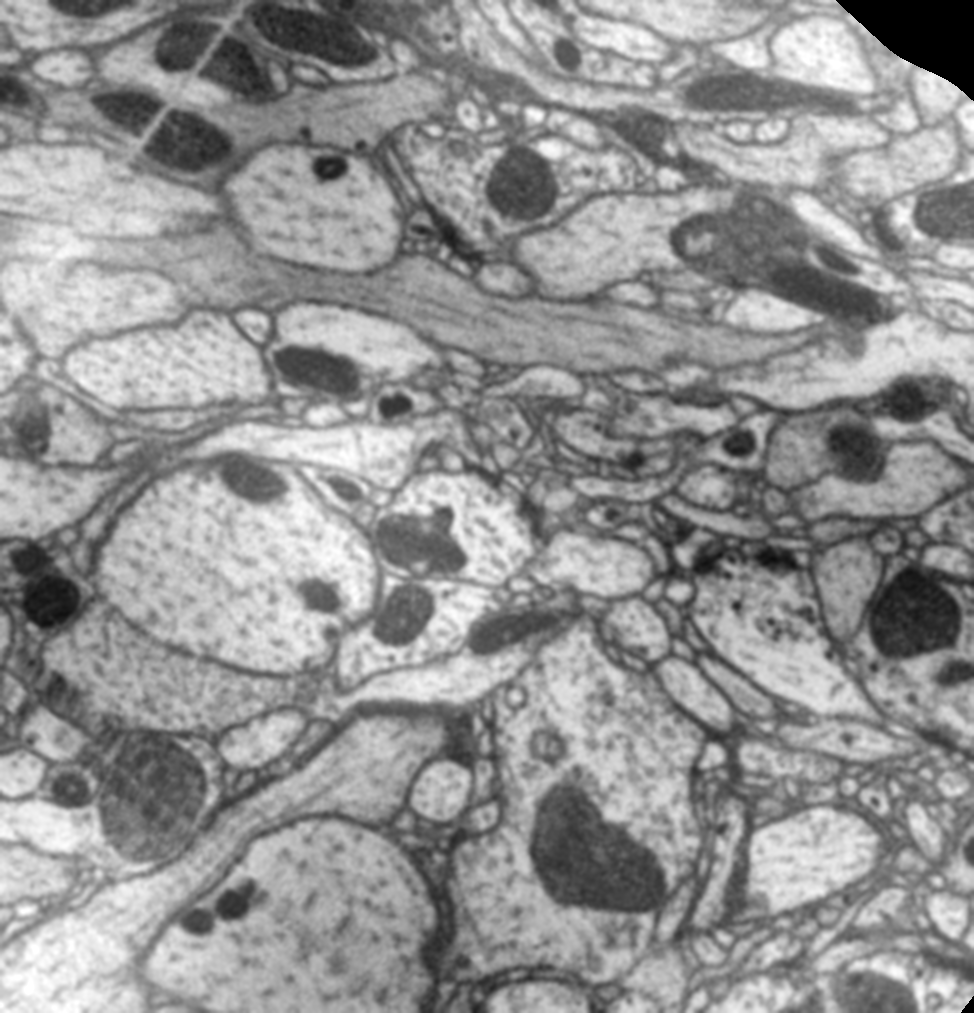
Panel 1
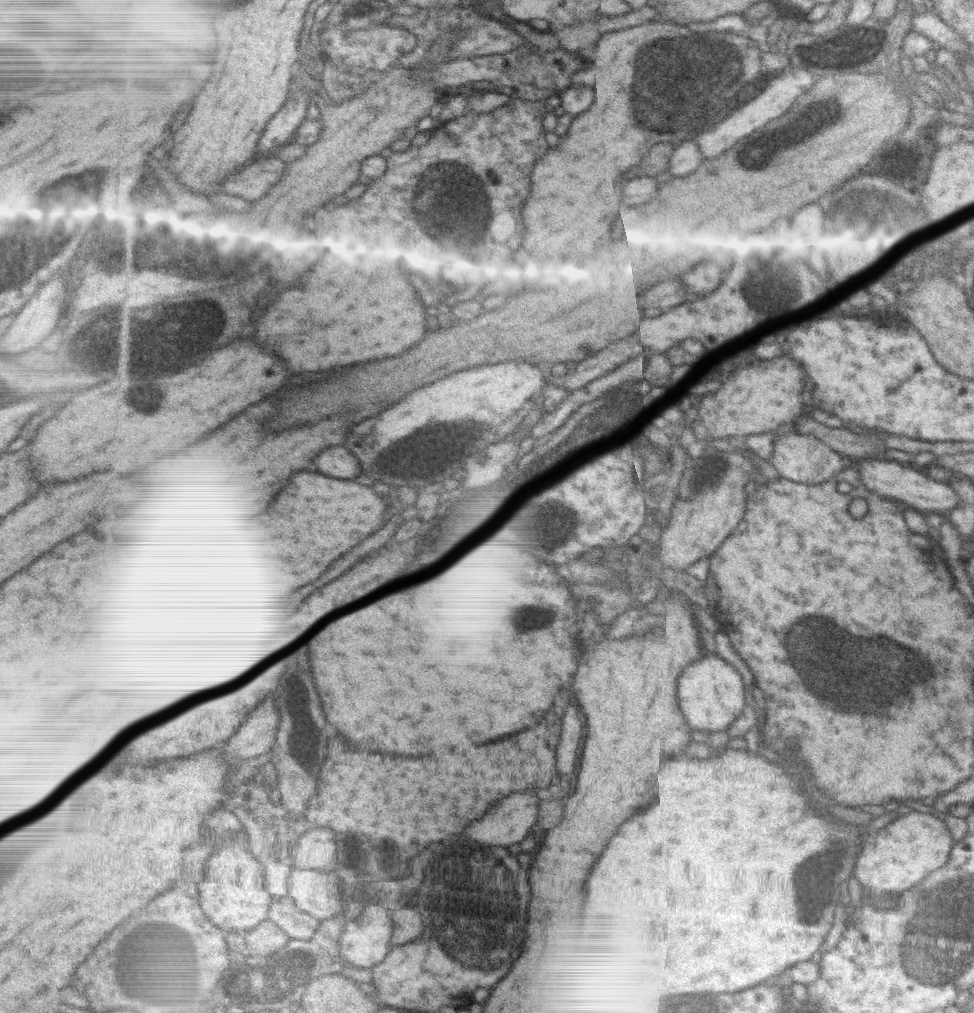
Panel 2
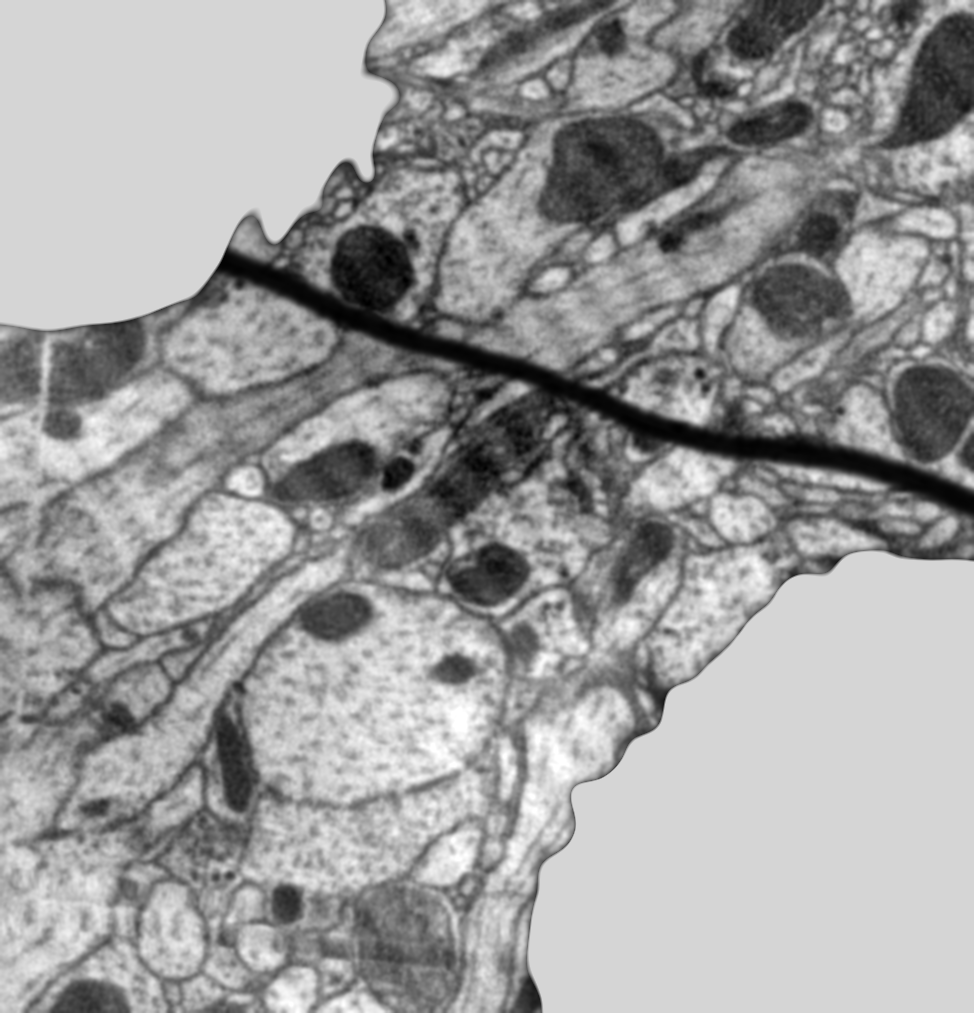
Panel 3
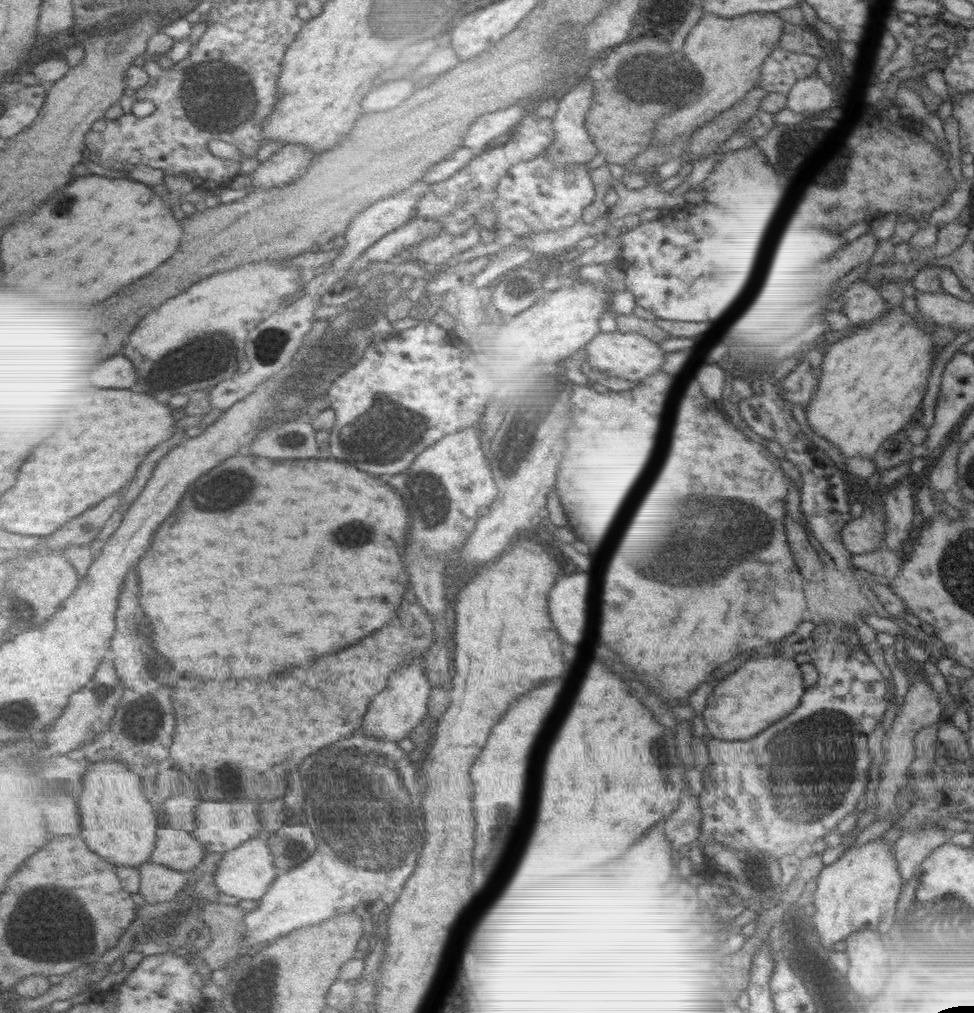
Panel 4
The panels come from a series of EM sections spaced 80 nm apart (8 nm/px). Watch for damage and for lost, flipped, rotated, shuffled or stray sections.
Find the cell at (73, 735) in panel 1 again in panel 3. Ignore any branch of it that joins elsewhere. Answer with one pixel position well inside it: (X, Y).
(265, 948)

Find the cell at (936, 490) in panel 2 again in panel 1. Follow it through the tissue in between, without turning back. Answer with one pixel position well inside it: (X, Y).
(693, 693)

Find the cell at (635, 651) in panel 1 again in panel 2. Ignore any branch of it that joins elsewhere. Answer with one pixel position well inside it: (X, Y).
(805, 459)

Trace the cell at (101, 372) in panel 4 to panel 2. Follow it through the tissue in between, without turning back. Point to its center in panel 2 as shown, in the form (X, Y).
(341, 463)

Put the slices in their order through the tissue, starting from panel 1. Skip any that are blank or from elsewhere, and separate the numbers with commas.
1, 4, 3, 2

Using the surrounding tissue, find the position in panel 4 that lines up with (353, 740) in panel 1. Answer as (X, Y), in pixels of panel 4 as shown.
(476, 630)

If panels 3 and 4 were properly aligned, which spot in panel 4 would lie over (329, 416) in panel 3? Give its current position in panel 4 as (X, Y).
(192, 301)

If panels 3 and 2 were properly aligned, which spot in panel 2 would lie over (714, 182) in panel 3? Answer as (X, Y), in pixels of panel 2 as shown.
(791, 104)

